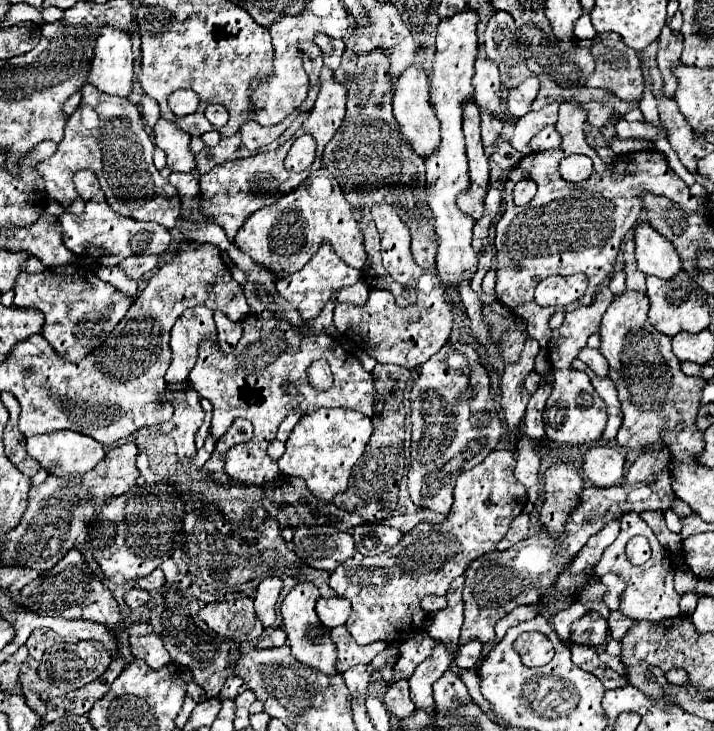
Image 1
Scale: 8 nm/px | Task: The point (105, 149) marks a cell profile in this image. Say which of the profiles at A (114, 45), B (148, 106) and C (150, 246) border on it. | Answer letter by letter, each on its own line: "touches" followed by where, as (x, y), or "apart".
A: touches (106, 93)
B: touches (142, 116)
C: touches (108, 202)

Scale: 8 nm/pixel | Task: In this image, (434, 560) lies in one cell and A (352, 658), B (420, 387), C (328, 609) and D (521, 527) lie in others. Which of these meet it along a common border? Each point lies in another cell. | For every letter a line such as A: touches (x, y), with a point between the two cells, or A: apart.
A: touches (359, 643)
B: touches (460, 474)
C: touches (348, 601)
D: touches (508, 528)

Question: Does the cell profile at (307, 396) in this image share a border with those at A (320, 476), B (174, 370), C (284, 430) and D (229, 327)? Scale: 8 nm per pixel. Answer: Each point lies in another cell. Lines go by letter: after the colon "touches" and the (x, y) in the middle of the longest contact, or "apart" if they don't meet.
A: touches (339, 407)
B: touches (197, 356)
C: touches (282, 421)
D: touches (236, 344)

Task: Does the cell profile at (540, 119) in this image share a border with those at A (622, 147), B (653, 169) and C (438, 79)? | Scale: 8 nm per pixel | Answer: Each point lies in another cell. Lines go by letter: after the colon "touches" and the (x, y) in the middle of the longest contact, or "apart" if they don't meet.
A: apart
B: touches (557, 114)
C: apart

